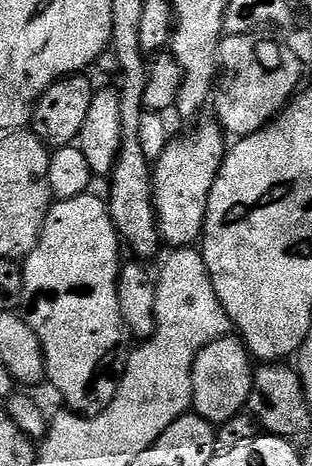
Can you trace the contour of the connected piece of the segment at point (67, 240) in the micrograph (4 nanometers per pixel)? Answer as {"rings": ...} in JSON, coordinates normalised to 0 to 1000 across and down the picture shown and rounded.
{"rings":[[[279,410],[231,427],[176,429],[141,470],[128,513],[77,556],[77,633],[67,661],[115,710],[147,773],[147,818],[173,824],[215,880],[256,895],[304,895],[359,865],[404,794],[410,708],[385,676],[378,584],[397,567],[394,528],[353,459],[349,438]]]}

